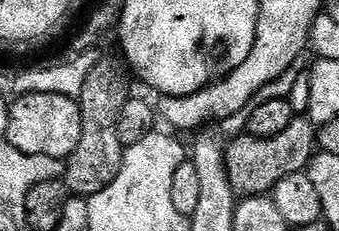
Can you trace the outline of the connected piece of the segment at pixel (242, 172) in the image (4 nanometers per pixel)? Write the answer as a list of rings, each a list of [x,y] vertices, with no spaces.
[[[298,115],[286,127],[286,131],[270,138],[241,135],[227,142],[224,158],[226,159],[226,175],[230,179],[230,187],[237,198],[263,197],[271,194],[272,189],[286,175],[303,173],[307,170],[313,157],[318,152],[318,129],[307,116]]]

